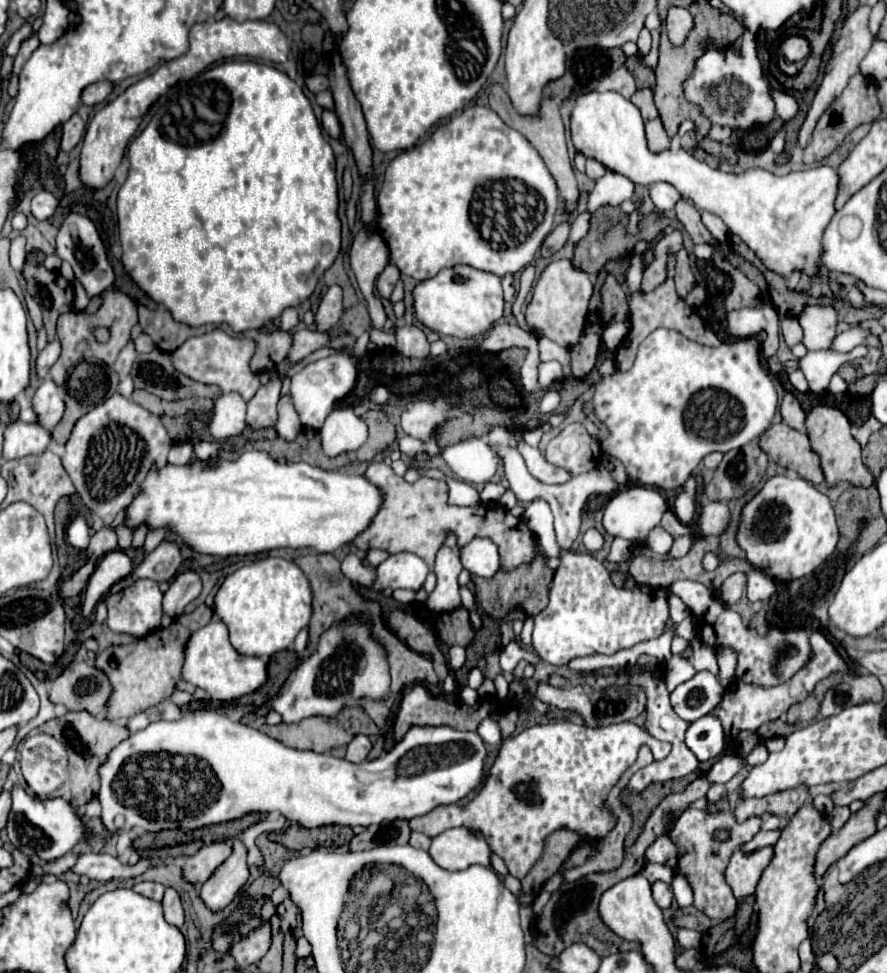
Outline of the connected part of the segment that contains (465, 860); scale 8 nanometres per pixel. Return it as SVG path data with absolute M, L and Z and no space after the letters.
M451 828L433 838L429 854L445 870L465 870L473 864L489 866L491 850L481 834L467 828Z

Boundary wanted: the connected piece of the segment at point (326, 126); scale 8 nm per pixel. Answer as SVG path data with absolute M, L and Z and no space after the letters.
M325 110L325 112L323 112L323 118L321 118L321 124L323 124L323 130L325 130L331 138L335 138L335 140L341 138L341 124L339 124L339 118L337 118L335 112Z

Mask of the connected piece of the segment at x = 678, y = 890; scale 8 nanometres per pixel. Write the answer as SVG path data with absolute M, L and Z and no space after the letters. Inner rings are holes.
M677 874L673 884L673 894L675 894L675 900L681 908L685 906L691 906L693 904L693 888L691 888L691 882L689 882L689 876L687 874Z

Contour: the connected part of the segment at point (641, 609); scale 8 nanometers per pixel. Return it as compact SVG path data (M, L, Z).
M569 548L561 550L559 560L561 564L555 570L555 578L549 590L549 604L543 612L535 616L535 628L533 628L533 648L543 662L553 666L565 666L573 658L581 658L581 656L615 654L639 642L659 638L663 632L667 632L669 594L665 588L639 586L639 584L635 588L617 588L611 582L611 572L605 568L603 562L599 562L591 554L571 552Z

